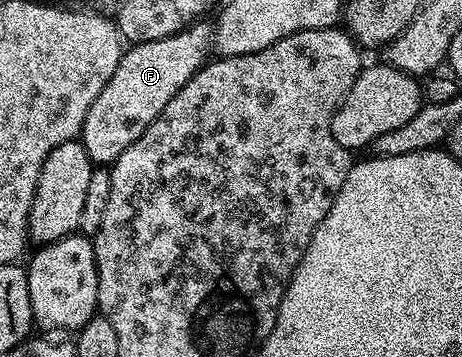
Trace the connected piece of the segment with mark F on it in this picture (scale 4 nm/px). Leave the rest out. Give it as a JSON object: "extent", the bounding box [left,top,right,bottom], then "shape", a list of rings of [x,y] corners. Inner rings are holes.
{"extent":[80,20,212,164],"shape":[[[198,20],[189,28],[167,38],[133,43],[123,53],[120,64],[116,64],[116,72],[112,72],[112,76],[108,80],[108,84],[104,84],[100,96],[96,96],[96,100],[92,100],[92,108],[88,108],[88,116],[84,116],[80,141],[88,152],[91,163],[113,164],[122,155],[124,148],[128,148],[136,140],[140,140],[142,133],[157,120],[160,112],[164,112],[168,100],[172,100],[172,96],[176,96],[176,92],[188,82],[190,77],[202,69],[208,58],[206,50],[208,54],[208,43],[212,38],[211,27],[207,23],[205,26],[204,23],[205,21]]]}

